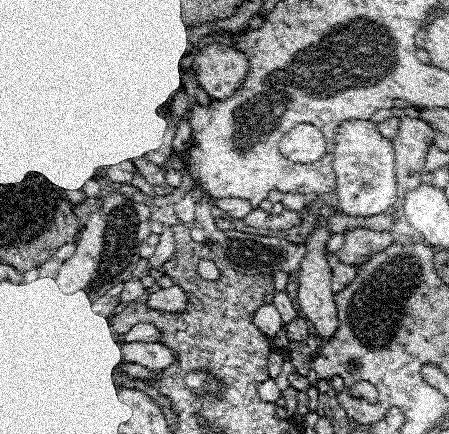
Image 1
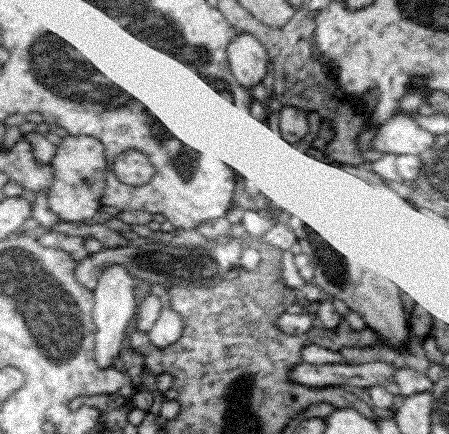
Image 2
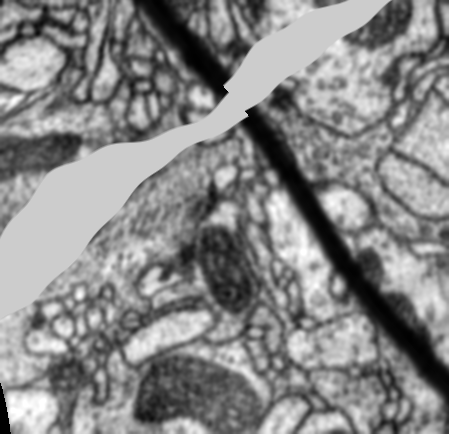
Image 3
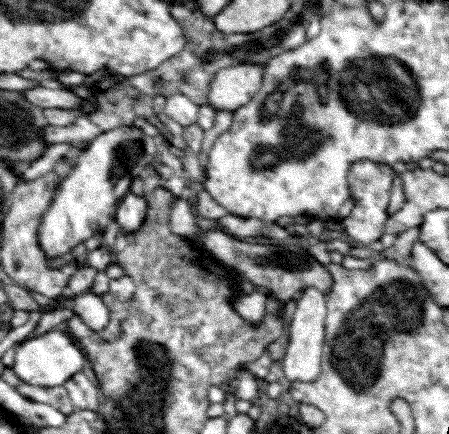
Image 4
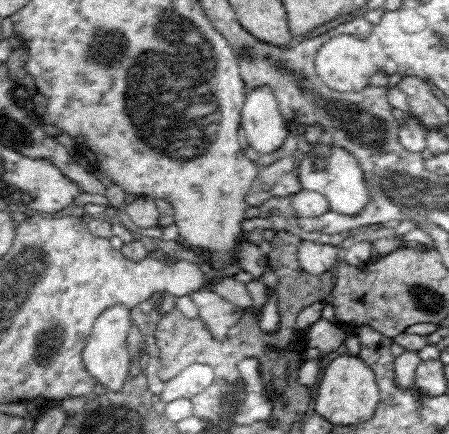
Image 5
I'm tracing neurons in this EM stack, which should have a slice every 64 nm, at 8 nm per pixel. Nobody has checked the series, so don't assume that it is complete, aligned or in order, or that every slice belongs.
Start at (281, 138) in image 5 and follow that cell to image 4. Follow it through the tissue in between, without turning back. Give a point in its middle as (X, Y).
(233, 87)

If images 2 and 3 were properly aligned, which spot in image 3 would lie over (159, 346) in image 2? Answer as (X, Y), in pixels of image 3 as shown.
(136, 289)

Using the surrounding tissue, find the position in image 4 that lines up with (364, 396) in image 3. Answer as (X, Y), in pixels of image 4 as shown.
(422, 188)

